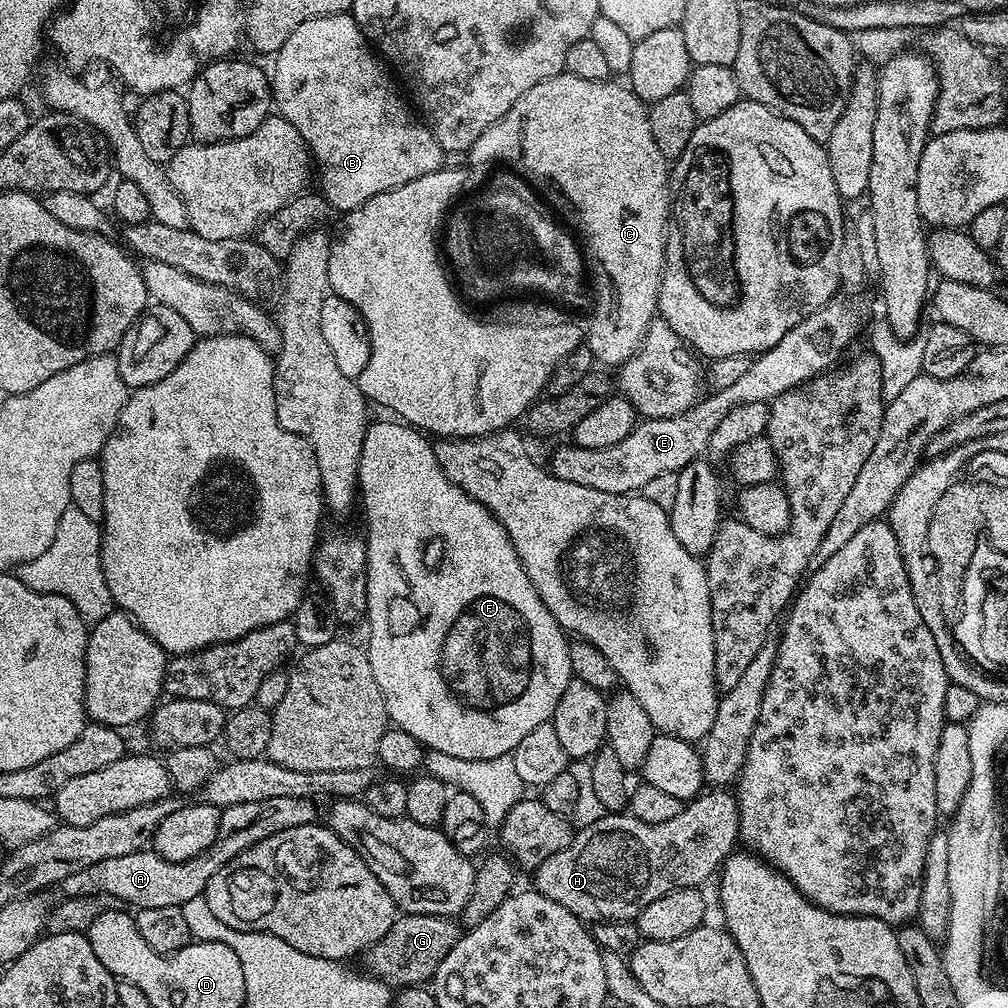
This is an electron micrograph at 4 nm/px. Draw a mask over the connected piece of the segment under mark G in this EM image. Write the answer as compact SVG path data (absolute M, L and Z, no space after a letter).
M400 914L384 937L363 953L363 967L376 979L397 989L424 986L435 976L442 958L454 950L461 935L461 925L455 919L430 914Z

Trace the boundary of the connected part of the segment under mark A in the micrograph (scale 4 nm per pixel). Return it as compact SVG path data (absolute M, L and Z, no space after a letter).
M306 797L271 798L262 802L245 802L230 806L220 813L218 834L202 854L186 862L170 862L154 850L143 850L116 858L105 858L70 874L62 883L65 897L80 895L113 895L121 905L133 904L133 909L150 906L183 908L186 902L204 895L206 886L222 866L226 866L240 852L258 842L298 826L317 823L315 803Z

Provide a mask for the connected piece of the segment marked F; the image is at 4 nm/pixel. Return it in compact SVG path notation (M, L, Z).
M396 418L369 423L362 442L362 456L358 466L358 500L364 503L364 524L368 527L366 547L368 550L368 624L367 656L378 689L385 699L388 719L393 725L406 734L414 734L418 742L428 750L442 750L442 754L454 754L454 758L498 758L513 752L537 726L549 723L554 710L558 706L558 698L562 698L562 690L573 680L570 666L570 643L560 623L546 610L542 598L538 598L538 590L530 582L518 554L514 550L514 542L510 542L510 534L498 522L498 518L482 502L470 498L454 482L446 478L442 466L438 466L438 458L433 441L425 433L415 429L411 424Z

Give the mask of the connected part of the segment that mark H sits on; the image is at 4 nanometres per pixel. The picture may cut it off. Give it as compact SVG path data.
M704 790L695 800L689 800L670 822L647 824L631 814L605 814L593 825L579 829L568 848L550 854L534 870L535 891L566 906L570 914L585 922L602 920L635 921L637 914L646 910L650 902L683 888L700 888L719 873L723 863L732 855L740 838L740 806L728 790Z

